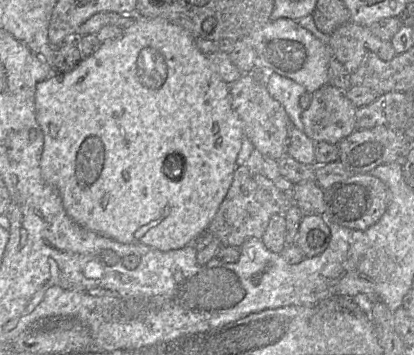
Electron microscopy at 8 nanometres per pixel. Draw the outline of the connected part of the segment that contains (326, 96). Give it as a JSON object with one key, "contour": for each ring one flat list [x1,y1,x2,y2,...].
{"contour":[[326,84,312,93,309,107,302,112,303,132,315,143,337,145,356,130,356,110,345,91]]}

